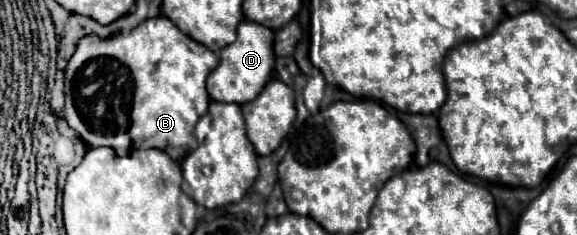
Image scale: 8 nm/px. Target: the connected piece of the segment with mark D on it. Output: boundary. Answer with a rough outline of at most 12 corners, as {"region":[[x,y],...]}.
{"region":[[254,21],[220,51],[212,101],[248,103],[274,69],[274,31]]}

